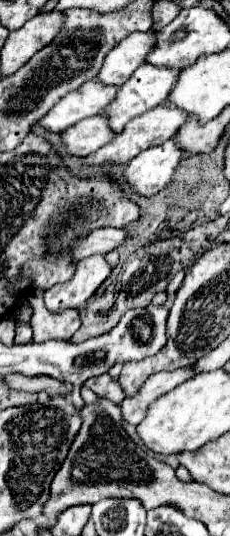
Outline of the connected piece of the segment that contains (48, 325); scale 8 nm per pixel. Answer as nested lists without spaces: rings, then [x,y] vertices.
[[[32,289],[26,299],[34,307],[32,329],[34,343],[44,343],[50,339],[70,339],[80,327],[80,315],[76,309],[66,309],[62,313],[50,313],[42,301],[42,291]]]

